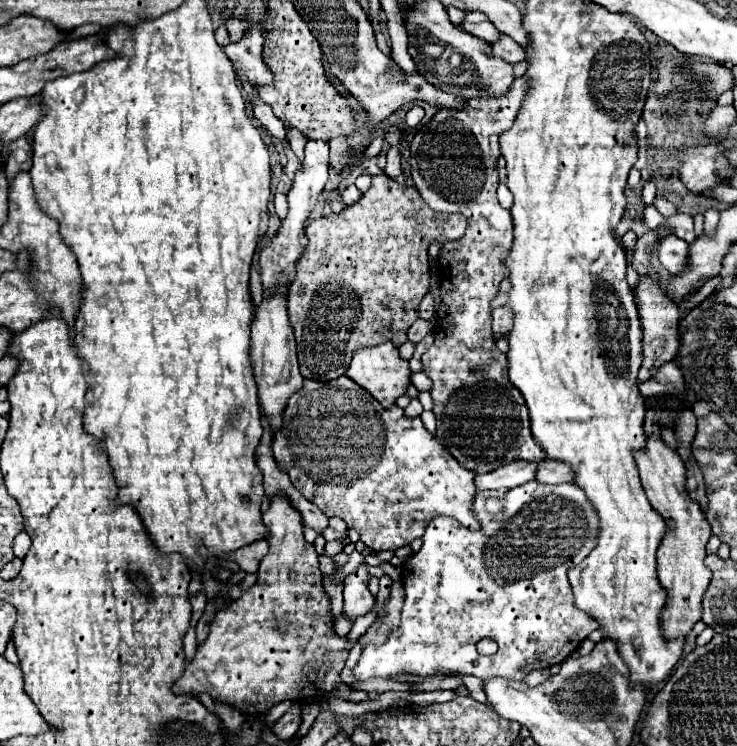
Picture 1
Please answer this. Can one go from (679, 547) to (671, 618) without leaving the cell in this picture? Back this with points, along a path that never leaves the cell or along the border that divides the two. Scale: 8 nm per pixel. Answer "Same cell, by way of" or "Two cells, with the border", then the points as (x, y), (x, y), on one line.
Same cell, by way of (672, 617)

